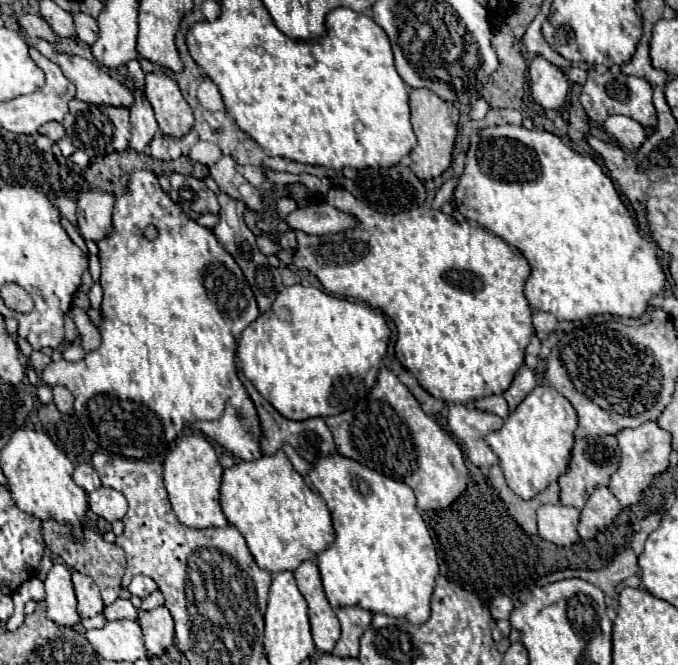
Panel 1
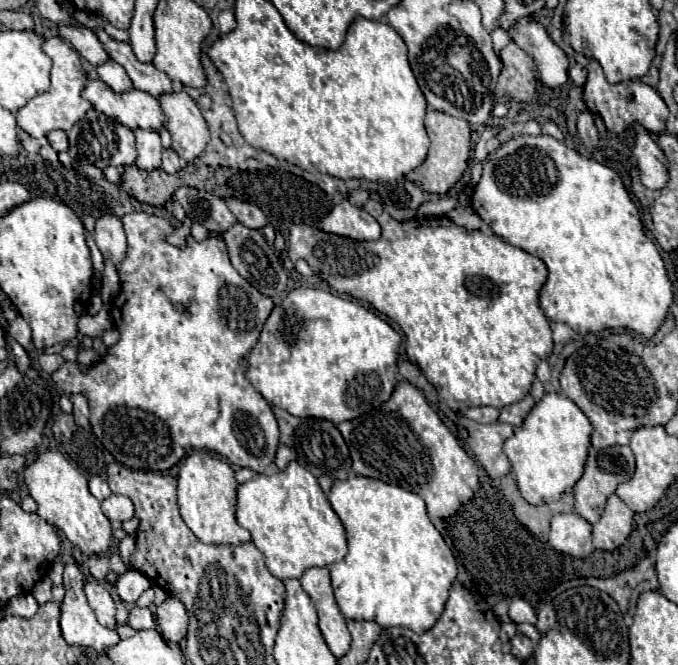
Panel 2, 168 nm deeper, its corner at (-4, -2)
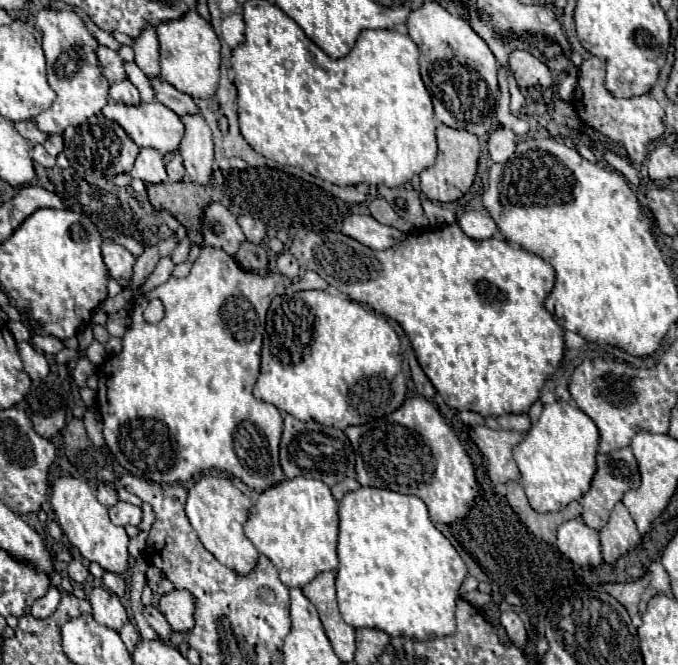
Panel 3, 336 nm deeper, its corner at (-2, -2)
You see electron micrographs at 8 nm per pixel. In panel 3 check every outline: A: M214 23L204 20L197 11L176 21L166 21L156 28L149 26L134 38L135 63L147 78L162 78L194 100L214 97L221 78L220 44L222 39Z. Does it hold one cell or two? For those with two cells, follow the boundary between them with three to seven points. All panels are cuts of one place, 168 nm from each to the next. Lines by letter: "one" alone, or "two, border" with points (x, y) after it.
A: two, border (155, 28), (154, 32), (158, 42), (159, 53), (159, 77)

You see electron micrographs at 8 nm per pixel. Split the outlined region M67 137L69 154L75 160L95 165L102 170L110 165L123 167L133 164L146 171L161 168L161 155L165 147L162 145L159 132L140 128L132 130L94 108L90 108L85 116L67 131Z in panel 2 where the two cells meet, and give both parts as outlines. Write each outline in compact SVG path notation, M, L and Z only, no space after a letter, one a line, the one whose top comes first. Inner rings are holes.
M90 108L80 121L67 131L69 140L69 154L80 160L80 162L95 165L99 169L107 168L110 165L114 167L123 167L135 164L137 149L135 145L135 133L130 129L111 119L104 113Z
M136 128L135 145L137 157L135 164L146 171L161 168L161 155L165 150L159 132L152 129Z

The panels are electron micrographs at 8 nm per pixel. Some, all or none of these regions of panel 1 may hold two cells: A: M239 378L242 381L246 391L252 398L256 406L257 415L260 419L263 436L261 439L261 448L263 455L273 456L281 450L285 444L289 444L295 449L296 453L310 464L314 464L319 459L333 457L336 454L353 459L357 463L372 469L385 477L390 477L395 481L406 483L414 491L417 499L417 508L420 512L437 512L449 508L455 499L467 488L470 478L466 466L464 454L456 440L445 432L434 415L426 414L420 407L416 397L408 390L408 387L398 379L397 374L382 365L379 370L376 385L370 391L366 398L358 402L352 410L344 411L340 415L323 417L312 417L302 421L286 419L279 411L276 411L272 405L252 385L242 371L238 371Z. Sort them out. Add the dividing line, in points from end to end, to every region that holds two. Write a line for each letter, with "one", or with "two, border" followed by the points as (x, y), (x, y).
A: two, border (325, 418), (325, 424), (332, 435), (338, 453)

